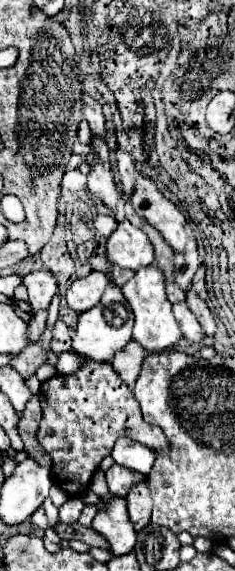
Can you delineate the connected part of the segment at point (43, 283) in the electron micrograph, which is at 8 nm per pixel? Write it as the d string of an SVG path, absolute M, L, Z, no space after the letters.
M31 271L21 279L27 289L31 309L33 311L47 309L57 291L57 279L49 271Z

